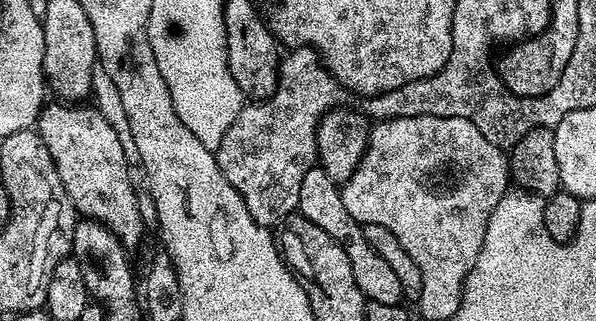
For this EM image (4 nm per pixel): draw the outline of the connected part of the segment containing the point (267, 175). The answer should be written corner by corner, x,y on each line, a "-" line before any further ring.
298,48
289,51
281,59
275,94
263,102
247,103
240,109
233,124
226,130
221,144
214,151
226,182
240,189
254,222
276,226
299,209
298,190
302,190
302,178
306,178
306,170
310,170
317,163
316,128
325,113
345,101
344,96
346,97
346,90
329,74
319,52
315,48

